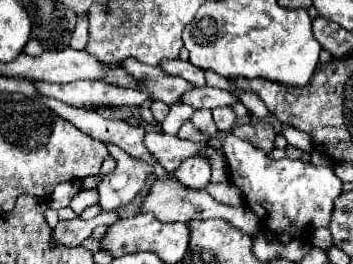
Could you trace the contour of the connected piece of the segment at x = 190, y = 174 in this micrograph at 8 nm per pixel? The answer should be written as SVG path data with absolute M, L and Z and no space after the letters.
M190 156L178 166L176 178L188 188L204 188L210 182L210 164L206 158Z

